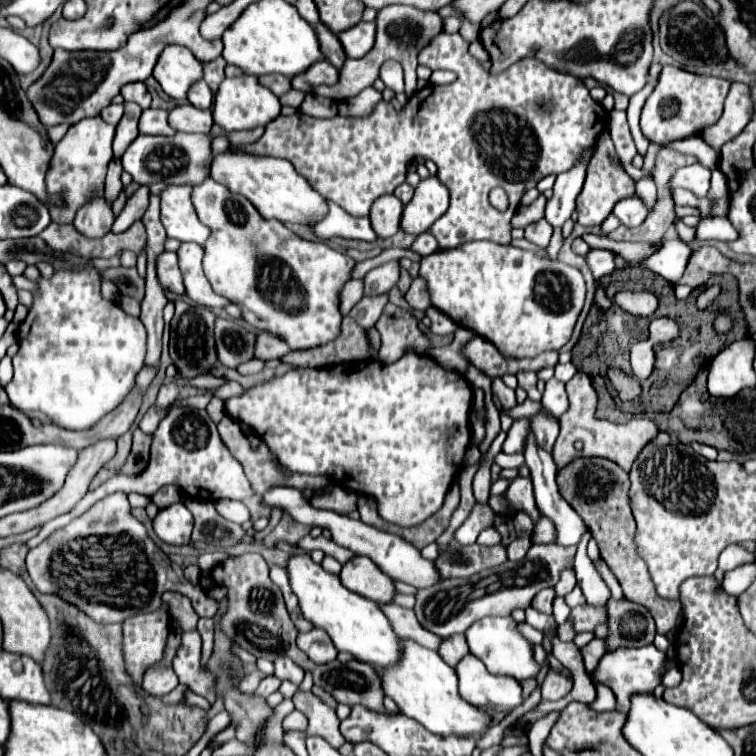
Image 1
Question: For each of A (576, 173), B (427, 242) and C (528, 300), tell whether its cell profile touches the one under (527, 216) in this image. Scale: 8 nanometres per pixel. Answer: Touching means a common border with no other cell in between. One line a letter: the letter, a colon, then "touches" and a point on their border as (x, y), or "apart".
A: touches (545, 207)
B: apart
C: apart

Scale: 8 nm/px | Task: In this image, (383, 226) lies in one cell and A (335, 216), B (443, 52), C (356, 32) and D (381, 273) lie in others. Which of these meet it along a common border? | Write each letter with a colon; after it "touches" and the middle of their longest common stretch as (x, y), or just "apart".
A: touches (372, 227)
B: touches (376, 199)
C: apart
D: apart

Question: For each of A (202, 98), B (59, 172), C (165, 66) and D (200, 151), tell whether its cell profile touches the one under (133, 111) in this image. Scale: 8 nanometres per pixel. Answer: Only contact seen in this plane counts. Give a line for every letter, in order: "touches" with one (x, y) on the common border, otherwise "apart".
A: apart
B: touches (112, 141)
C: apart
D: touches (128, 145)

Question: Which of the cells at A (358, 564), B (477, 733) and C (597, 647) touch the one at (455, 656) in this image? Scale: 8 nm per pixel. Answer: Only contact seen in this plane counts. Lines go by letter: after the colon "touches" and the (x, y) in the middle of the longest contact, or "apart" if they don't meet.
A: apart
B: touches (445, 661)
C: apart

